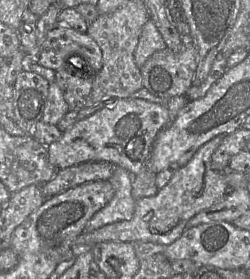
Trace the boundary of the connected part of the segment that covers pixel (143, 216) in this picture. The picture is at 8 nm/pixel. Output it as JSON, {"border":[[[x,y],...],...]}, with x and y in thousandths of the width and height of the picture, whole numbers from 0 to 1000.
{"border":[[[872,484],[808,520],[760,577],[724,595],[688,631],[684,645],[632,688],[604,706],[560,710],[540,720],[540,753],[528,785],[476,792],[420,806],[372,828],[336,828],[312,842],[296,878],[348,875],[376,882],[404,867],[544,867],[576,864],[672,882],[708,860],[748,817],[752,792],[796,760],[844,742],[880,720],[916,685],[920,674],[904,649],[892,613],[852,609],[844,599],[844,566],[856,541],[880,520],[900,484]]]}

